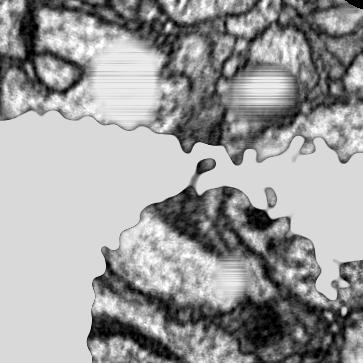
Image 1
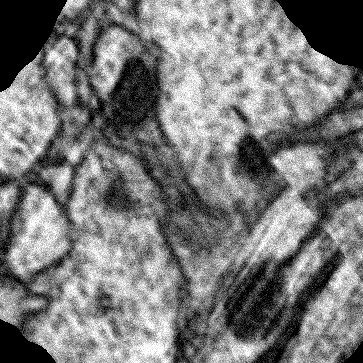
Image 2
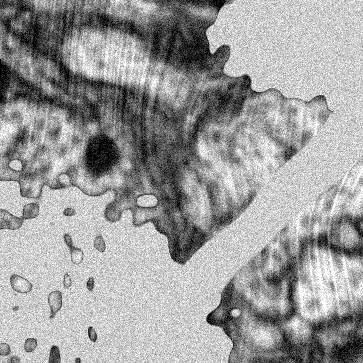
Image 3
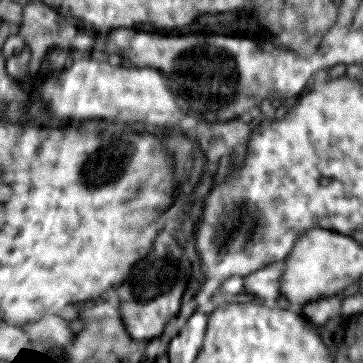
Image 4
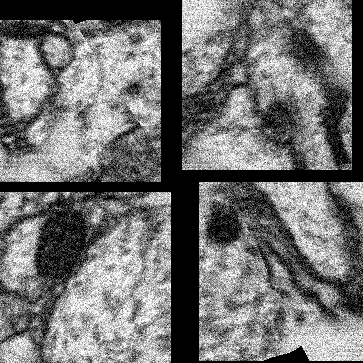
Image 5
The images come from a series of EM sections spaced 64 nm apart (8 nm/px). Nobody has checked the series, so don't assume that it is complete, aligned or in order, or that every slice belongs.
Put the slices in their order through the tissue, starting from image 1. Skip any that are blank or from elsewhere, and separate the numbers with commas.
1, 5, 3, 2, 4

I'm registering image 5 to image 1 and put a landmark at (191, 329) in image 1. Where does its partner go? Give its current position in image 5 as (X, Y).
(362, 241)

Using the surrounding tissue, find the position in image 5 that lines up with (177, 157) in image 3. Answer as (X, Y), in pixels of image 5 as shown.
(121, 154)

